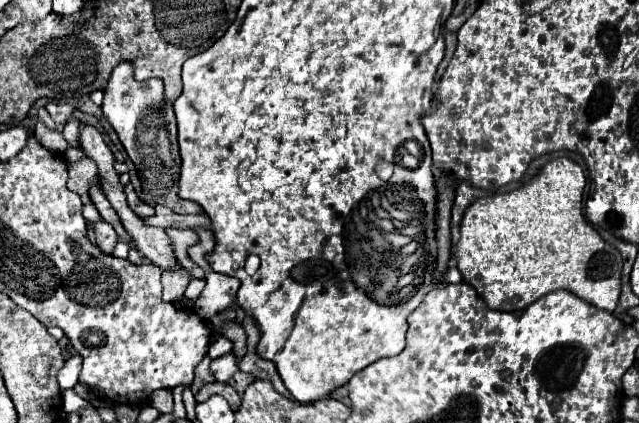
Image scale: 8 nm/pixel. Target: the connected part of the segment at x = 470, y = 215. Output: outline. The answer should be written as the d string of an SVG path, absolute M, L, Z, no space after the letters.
M558 157L548 161L540 169L540 173L522 187L510 193L494 193L476 199L464 211L464 219L460 223L460 241L456 245L458 269L490 309L498 311L526 309L542 295L556 289L566 289L598 309L614 311L620 297L622 255L612 245L608 245L606 249L606 241L586 221L582 213L584 185L586 177L582 167L568 157Z

